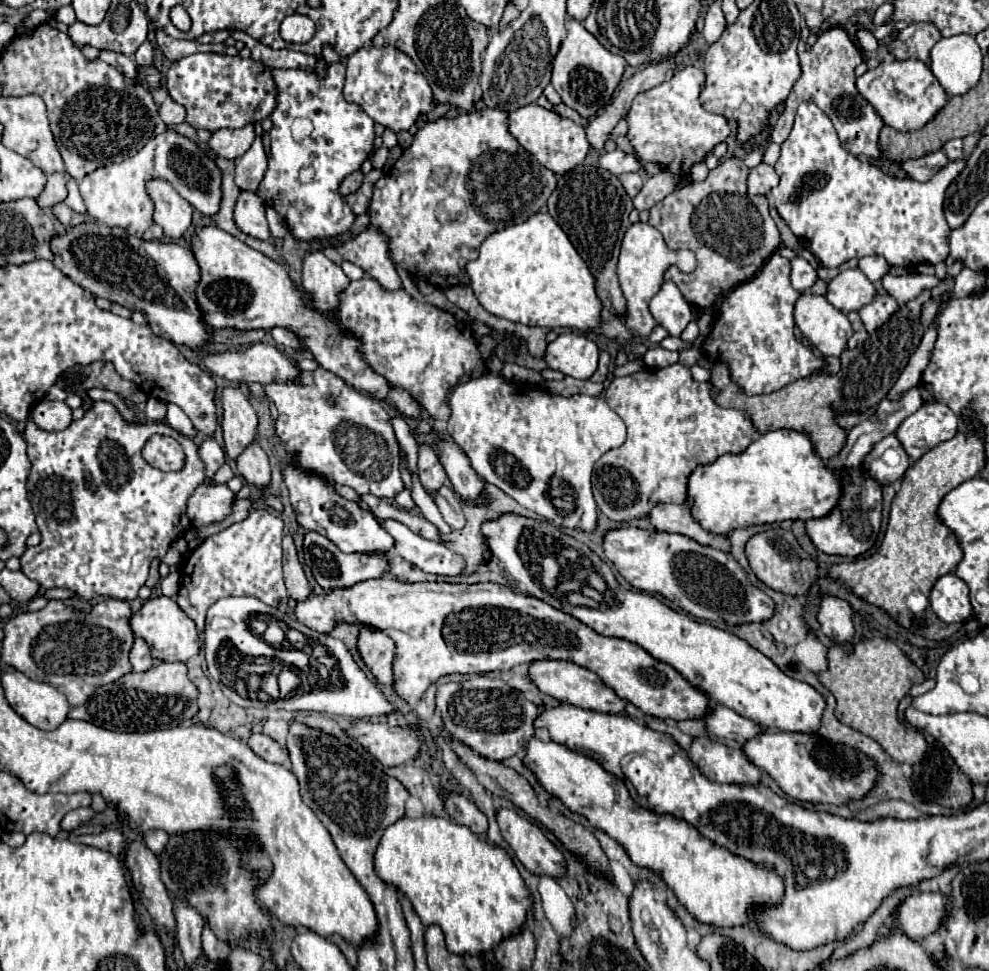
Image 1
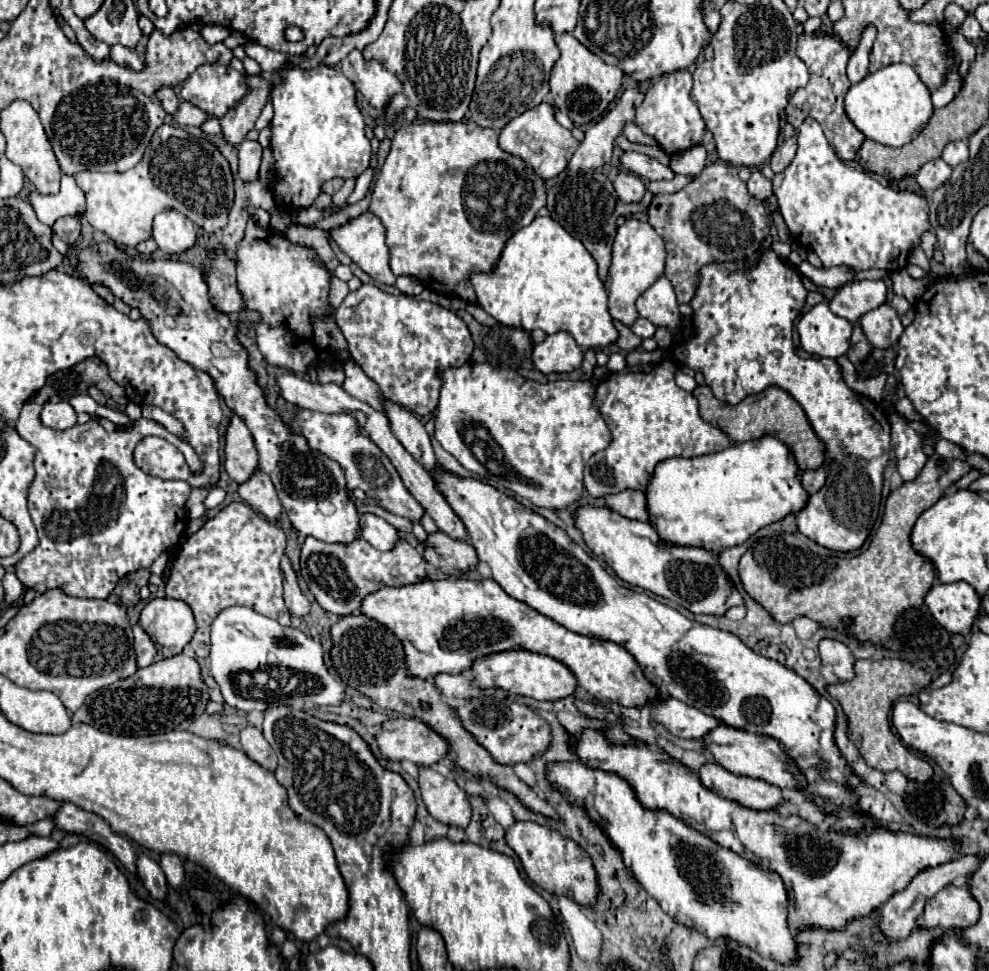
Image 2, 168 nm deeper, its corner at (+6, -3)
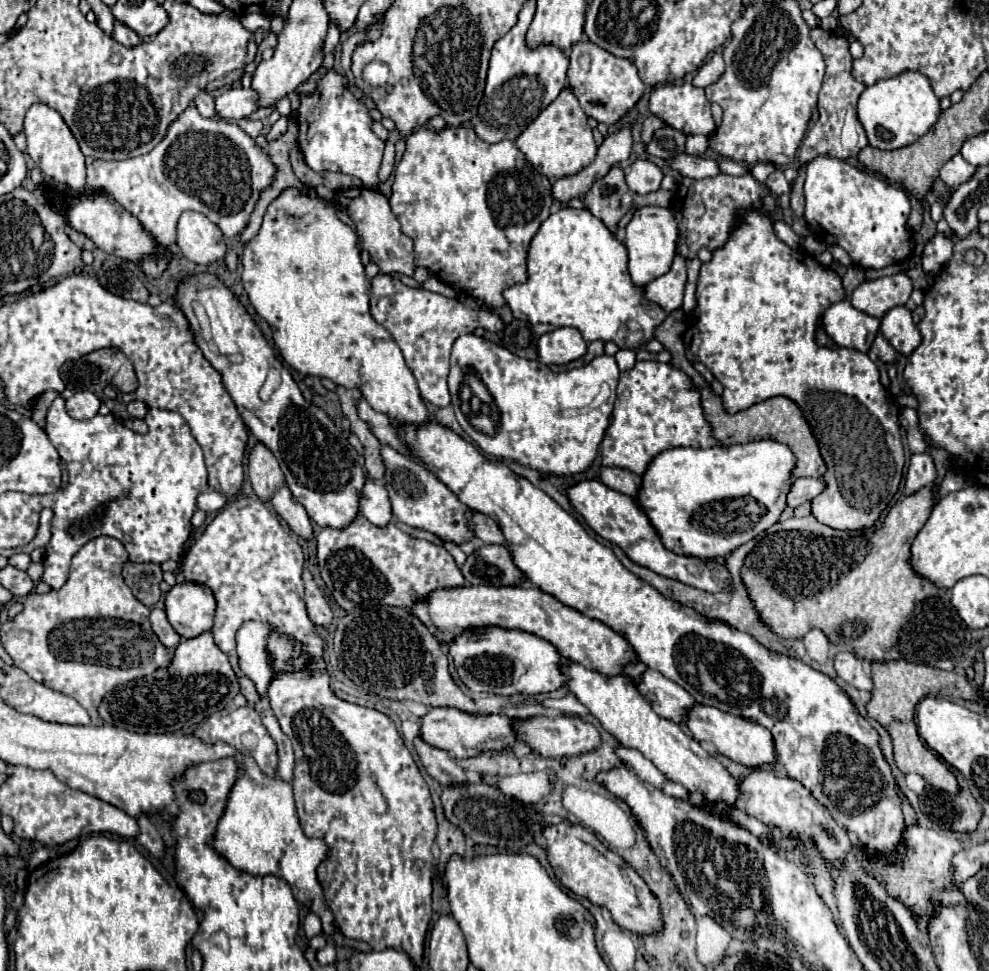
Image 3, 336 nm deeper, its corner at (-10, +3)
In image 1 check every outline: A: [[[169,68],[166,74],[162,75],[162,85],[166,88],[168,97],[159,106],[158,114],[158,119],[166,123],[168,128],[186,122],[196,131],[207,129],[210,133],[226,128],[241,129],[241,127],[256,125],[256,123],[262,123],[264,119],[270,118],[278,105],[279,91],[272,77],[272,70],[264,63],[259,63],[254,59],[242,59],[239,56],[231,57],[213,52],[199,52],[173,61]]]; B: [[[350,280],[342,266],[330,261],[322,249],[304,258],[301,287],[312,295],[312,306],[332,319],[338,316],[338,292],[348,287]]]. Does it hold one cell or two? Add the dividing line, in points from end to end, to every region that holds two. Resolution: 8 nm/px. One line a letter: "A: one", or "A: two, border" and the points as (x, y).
A: two, border (168, 96), (184, 109), (185, 121)
B: one

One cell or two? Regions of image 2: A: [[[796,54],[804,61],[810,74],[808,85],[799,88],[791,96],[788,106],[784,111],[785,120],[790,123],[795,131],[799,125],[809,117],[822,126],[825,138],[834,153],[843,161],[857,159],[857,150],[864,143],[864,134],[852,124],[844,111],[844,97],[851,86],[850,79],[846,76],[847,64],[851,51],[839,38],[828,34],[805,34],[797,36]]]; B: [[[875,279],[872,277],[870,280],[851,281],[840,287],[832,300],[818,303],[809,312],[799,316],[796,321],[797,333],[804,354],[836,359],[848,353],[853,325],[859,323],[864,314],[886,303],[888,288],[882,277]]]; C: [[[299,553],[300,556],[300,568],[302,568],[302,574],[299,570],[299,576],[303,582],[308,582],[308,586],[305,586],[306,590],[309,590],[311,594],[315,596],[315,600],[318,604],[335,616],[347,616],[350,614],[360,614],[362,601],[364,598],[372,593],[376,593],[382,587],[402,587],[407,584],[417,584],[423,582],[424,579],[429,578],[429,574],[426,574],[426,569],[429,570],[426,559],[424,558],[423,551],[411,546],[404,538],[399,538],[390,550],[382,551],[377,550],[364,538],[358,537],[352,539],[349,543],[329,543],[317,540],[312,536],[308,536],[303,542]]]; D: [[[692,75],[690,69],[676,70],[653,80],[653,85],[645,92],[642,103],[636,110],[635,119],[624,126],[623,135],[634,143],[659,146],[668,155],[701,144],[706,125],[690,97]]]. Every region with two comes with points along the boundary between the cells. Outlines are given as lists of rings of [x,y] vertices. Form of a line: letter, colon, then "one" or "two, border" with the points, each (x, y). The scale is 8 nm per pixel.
A: one
B: two, border (828, 301), (828, 307), (834, 313), (845, 317), (853, 324)
C: one
D: two, border (632, 122), (649, 134), (659, 145)

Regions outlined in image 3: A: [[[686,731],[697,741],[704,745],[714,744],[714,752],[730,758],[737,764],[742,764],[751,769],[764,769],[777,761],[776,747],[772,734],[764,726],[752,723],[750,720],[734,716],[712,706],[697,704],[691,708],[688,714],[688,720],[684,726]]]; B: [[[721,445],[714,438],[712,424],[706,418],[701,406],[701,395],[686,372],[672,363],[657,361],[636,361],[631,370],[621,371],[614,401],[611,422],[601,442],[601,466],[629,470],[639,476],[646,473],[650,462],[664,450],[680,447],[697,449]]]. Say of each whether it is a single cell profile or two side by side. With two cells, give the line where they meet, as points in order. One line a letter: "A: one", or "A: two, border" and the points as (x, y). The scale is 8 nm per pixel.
A: one
B: one

